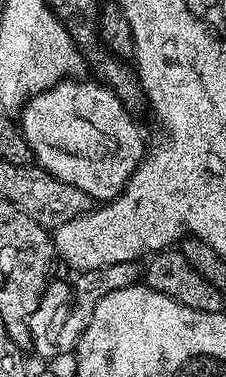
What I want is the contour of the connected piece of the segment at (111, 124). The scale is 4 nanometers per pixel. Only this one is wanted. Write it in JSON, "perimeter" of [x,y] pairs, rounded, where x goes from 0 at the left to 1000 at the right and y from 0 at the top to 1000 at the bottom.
{"perimeter":[[[314,204],[274,212],[243,231],[142,257],[88,297],[97,361],[150,408],[150,432],[190,443],[230,469],[301,491],[336,491],[416,533],[482,533],[558,499],[558,483],[628,424],[628,358],[571,305],[562,276],[544,273],[482,231],[447,218],[394,220],[381,204]]]}

